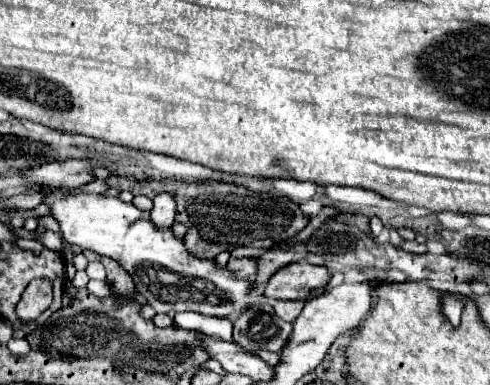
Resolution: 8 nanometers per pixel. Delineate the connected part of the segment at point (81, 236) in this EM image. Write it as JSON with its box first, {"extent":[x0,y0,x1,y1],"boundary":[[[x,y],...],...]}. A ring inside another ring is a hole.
{"extent":[42,189,252,319],"boundary":[[[42,189],[46,193],[44,203],[50,205],[52,215],[58,219],[62,227],[62,235],[68,243],[78,245],[80,249],[90,249],[94,253],[106,255],[116,259],[134,279],[136,289],[146,297],[148,305],[156,309],[156,313],[166,313],[174,315],[180,311],[196,311],[202,315],[216,315],[216,317],[230,317],[234,319],[246,305],[252,305],[248,291],[250,291],[250,281],[248,279],[234,279],[228,269],[218,269],[214,259],[198,259],[194,257],[182,241],[178,241],[172,233],[172,229],[160,229],[150,221],[150,213],[138,211],[132,203],[124,203],[118,197],[104,197],[96,193],[70,193],[66,189],[60,191],[50,191]]]}

